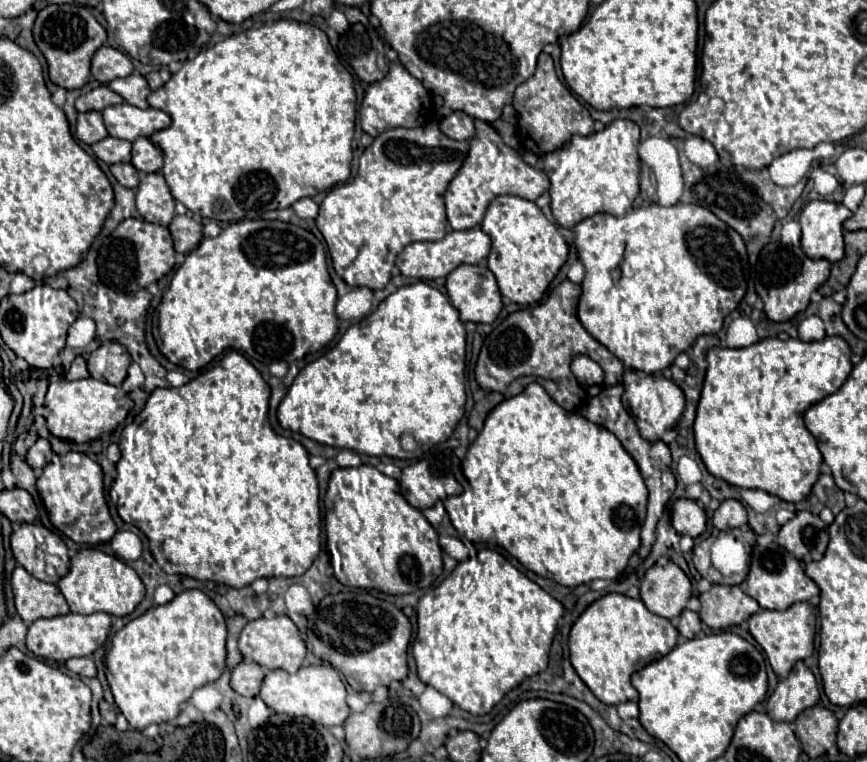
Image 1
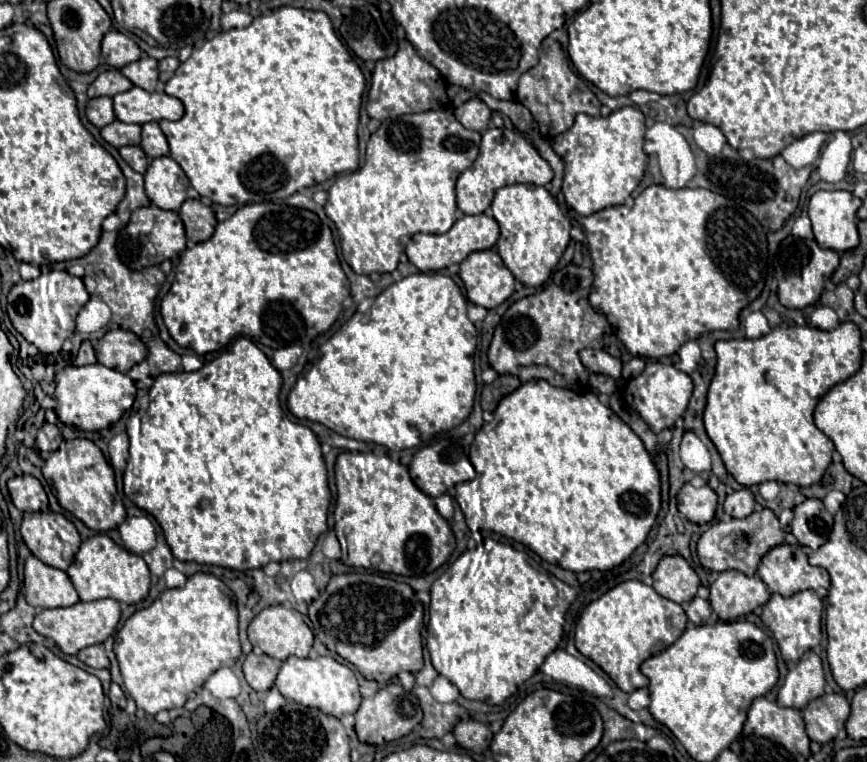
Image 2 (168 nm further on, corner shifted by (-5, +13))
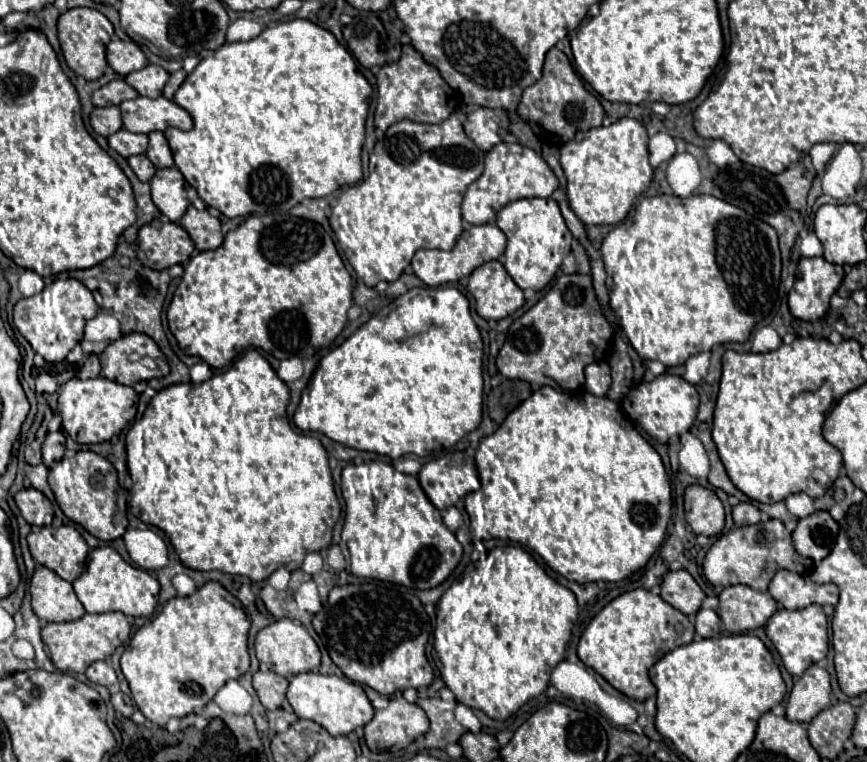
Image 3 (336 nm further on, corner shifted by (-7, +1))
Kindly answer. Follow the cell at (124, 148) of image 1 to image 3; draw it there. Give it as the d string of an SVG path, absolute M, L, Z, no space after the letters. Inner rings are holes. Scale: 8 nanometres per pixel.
M120 128L108 138L110 148L114 148L120 156L130 158L134 154L144 154L148 148L148 136L146 134L134 134L128 132L126 128Z

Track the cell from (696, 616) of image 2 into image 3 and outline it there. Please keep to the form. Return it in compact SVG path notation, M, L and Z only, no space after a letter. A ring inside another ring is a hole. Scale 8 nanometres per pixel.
M698 610L696 618L694 618L694 626L696 626L696 634L702 638L712 638L720 634L720 618L714 610Z

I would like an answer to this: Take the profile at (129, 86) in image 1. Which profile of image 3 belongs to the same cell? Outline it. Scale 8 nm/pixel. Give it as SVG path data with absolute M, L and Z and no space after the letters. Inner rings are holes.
M148 64L142 70L136 70L132 74L126 76L126 82L138 90L140 96L150 96L150 98L158 98L164 90L164 84L168 82L168 72L162 66L156 64Z

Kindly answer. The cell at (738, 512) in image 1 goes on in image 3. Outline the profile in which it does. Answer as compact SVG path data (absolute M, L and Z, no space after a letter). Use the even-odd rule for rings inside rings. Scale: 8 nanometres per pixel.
M738 504L732 508L732 518L736 526L750 526L760 522L760 510L754 504Z

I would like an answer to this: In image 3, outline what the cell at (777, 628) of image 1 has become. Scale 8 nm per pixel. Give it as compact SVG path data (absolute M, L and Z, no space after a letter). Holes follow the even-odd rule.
M808 606L804 610L786 610L780 608L766 624L766 634L772 640L772 644L776 646L784 668L792 674L792 676L802 676L804 670L816 662L820 662L822 658L826 658L828 654L828 618L822 610L822 606Z

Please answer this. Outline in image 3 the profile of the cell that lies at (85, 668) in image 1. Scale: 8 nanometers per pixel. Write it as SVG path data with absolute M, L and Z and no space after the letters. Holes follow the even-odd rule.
M100 660L100 662L94 662L94 664L88 666L88 670L86 670L86 678L88 678L90 682L94 682L94 684L102 684L102 686L106 686L106 688L110 688L112 684L118 682L114 668L112 668L110 664L102 662L102 660Z

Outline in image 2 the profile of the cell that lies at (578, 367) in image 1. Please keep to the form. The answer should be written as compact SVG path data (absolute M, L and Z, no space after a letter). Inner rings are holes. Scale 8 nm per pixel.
M584 348L580 352L580 360L582 364L594 372L594 374L604 374L604 376L610 376L614 378L616 382L622 382L622 376L620 376L620 370L622 370L622 362L614 356L610 356L608 352L604 350L592 350L592 348Z

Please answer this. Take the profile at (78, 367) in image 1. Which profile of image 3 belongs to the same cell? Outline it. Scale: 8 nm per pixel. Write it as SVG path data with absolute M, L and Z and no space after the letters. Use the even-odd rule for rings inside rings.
M90 354L88 360L86 360L86 364L82 366L78 378L86 380L86 378L96 378L96 376L100 376L100 360L98 360L96 354Z

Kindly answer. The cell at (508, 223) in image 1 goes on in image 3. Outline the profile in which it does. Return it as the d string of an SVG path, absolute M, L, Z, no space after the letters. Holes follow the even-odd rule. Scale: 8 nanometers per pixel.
M522 198L506 204L498 212L498 228L506 234L508 246L504 252L504 266L514 282L526 290L542 290L556 276L564 254L570 254L572 234L552 198ZM566 250L566 252L564 252Z

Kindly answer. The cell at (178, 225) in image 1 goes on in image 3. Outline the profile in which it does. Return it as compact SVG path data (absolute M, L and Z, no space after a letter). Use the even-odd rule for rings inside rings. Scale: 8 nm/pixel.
M190 206L180 224L186 228L198 250L216 250L222 244L224 234L220 230L220 220L210 216L206 210L196 210Z

